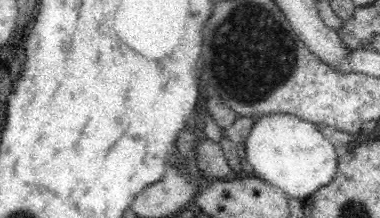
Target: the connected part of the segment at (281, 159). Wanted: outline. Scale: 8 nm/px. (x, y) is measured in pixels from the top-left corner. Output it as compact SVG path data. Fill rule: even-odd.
M291 114L264 115L257 118L244 143L256 177L278 188L288 199L306 201L336 177L340 159L336 147L310 121Z

